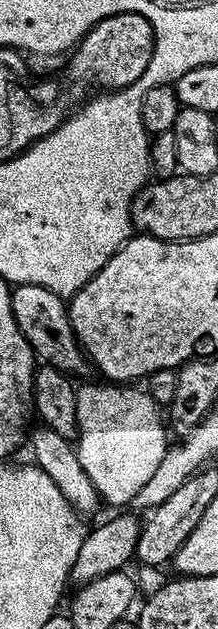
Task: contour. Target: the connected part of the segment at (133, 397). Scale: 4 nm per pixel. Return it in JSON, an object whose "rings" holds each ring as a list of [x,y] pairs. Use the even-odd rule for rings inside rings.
{"rings":[[[81,384],[76,389],[76,450],[99,498],[105,504],[128,505],[164,459],[167,428],[159,404],[148,391],[134,385],[103,384]]]}

